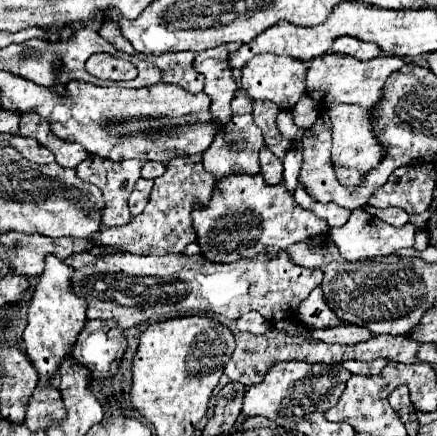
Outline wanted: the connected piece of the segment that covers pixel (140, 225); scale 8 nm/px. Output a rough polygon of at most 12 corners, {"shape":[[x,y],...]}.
{"shape":[[184,156],[154,180],[146,210],[94,242],[178,254],[196,242],[192,210],[214,176]]}

